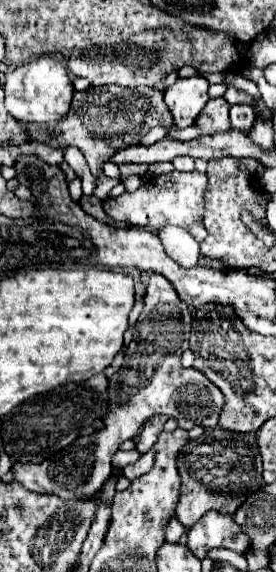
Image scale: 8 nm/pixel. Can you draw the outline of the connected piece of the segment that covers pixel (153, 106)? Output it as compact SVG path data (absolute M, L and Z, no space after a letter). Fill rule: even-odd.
M90 86L88 90L74 92L70 112L64 120L60 120L56 124L54 134L56 134L56 140L62 148L66 148L66 146L80 148L92 174L98 178L96 188L94 188L94 196L100 200L106 200L110 190L118 182L110 180L102 174L104 162L108 162L114 152L118 152L126 146L138 144L148 134L148 130L152 130L156 126L162 126L166 130L168 128L178 130L178 126L174 126L172 114L166 110L166 104L160 98L160 94L156 94L156 92L148 94L148 92L138 92L138 90L122 92L120 86Z

